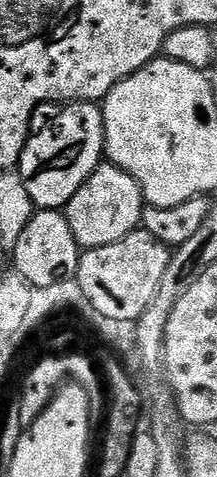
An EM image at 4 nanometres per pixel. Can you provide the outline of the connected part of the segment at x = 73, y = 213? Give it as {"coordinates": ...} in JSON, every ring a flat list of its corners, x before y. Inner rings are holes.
{"coordinates":[[103,161,88,177,88,181,84,181,80,189,76,189,72,201,65,205,64,214,79,248,89,249,112,245,112,241,120,241,128,237,128,233,139,230,143,206,142,190,138,182,124,173,124,169]]}

